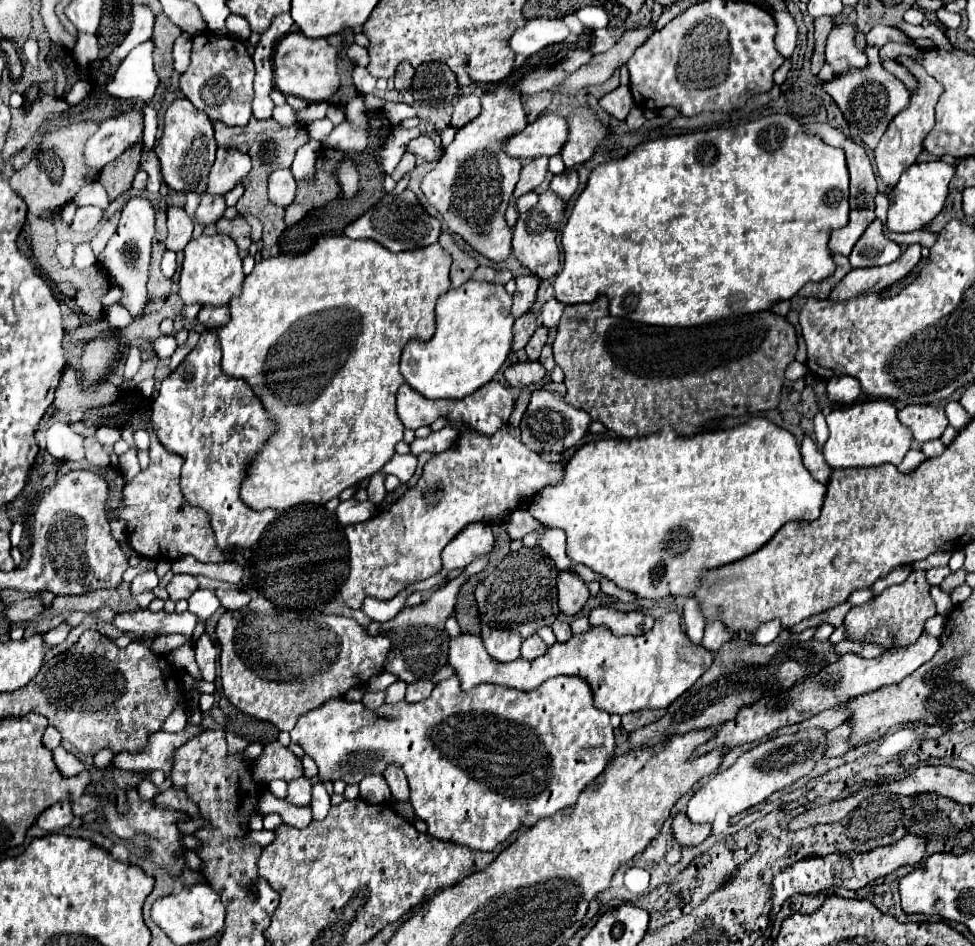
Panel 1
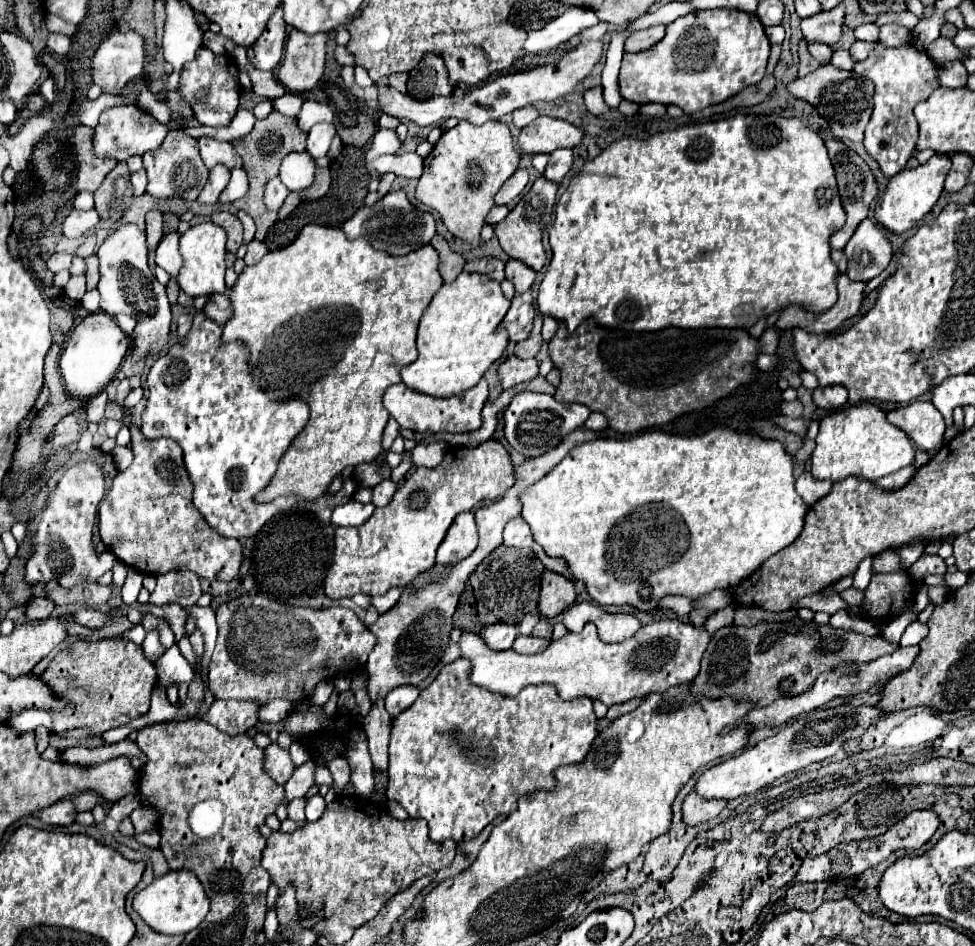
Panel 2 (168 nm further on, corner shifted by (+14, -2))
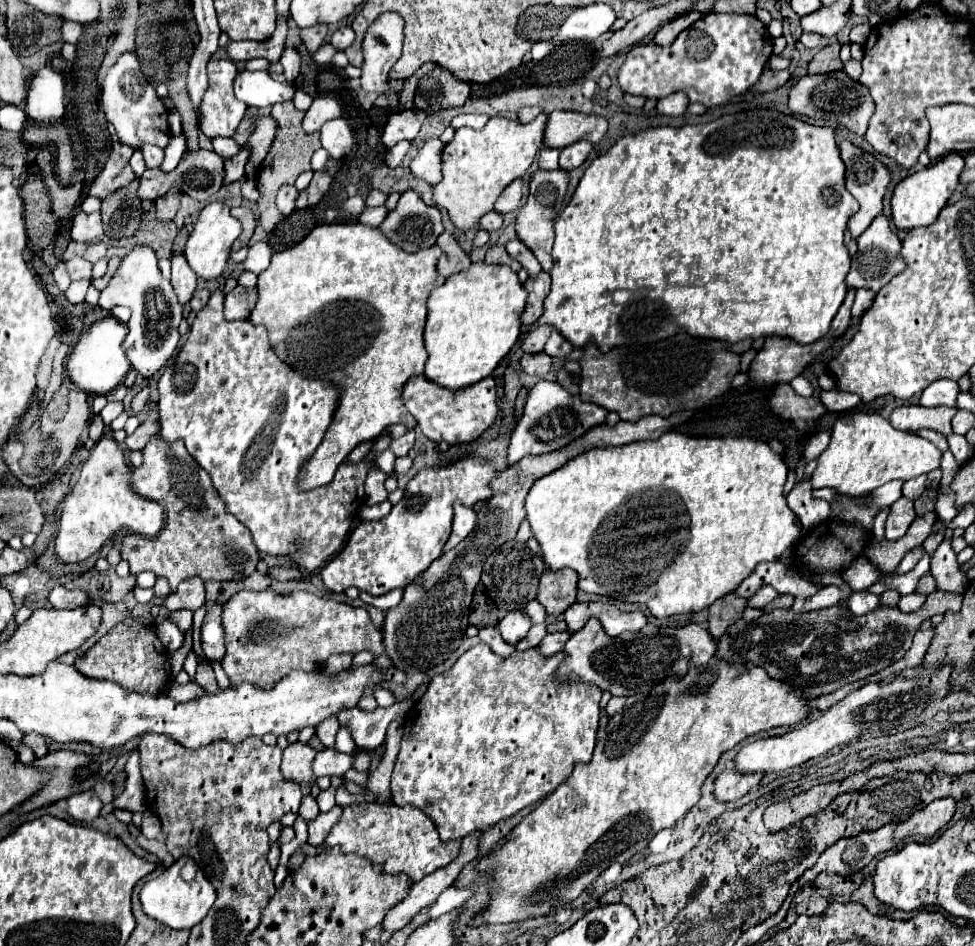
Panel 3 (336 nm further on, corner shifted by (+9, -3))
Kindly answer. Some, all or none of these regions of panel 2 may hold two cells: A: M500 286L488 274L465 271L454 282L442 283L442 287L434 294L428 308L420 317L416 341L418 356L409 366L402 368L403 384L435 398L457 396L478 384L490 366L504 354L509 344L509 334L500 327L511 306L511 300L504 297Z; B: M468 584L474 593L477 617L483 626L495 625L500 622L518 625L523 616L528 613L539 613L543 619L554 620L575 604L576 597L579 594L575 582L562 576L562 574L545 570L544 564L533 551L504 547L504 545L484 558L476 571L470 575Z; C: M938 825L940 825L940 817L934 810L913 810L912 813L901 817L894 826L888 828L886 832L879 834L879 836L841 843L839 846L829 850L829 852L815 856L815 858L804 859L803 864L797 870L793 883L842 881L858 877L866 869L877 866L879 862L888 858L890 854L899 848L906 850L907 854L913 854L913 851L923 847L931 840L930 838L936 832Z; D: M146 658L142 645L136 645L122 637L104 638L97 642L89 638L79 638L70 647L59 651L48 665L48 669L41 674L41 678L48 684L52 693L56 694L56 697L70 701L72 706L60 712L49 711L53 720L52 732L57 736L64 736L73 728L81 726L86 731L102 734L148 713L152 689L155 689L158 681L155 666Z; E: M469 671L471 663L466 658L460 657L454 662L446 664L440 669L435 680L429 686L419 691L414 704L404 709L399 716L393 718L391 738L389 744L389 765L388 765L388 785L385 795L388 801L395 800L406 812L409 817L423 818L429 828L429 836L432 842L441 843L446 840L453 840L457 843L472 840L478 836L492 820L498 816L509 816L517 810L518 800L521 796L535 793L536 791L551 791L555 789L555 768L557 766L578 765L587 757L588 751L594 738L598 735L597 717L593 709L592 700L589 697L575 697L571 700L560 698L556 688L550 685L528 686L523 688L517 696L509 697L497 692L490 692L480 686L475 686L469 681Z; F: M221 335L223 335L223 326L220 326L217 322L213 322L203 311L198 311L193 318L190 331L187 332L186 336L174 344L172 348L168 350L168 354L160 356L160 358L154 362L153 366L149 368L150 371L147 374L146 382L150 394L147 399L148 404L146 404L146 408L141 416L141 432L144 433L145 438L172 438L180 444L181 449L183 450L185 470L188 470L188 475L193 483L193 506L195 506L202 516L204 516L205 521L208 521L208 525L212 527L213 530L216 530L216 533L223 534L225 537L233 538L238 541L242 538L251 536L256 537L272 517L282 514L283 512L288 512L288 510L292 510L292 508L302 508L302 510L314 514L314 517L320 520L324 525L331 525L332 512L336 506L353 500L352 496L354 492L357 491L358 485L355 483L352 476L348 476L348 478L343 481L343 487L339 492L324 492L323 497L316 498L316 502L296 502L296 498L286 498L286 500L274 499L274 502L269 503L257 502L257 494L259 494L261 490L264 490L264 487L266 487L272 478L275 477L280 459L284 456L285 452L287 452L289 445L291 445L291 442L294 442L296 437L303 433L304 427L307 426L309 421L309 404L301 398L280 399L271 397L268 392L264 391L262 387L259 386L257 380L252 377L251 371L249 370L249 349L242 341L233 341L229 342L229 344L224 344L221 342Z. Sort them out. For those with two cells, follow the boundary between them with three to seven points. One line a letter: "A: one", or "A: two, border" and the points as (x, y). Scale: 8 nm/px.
A: one
B: two, border (545, 570), (540, 577), (536, 606), (537, 612)
C: one
D: one
E: one
F: one

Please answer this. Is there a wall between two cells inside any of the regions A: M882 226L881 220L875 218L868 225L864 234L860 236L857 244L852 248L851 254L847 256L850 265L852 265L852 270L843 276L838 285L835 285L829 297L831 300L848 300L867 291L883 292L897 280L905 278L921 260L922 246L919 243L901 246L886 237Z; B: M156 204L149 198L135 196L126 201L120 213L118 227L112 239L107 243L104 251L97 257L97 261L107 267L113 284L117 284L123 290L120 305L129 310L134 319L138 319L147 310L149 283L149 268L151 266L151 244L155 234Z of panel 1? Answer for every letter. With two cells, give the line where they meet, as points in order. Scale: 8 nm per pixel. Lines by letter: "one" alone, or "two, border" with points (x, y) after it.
A: two, border (902, 246), (901, 254), (888, 264), (852, 269)
B: one

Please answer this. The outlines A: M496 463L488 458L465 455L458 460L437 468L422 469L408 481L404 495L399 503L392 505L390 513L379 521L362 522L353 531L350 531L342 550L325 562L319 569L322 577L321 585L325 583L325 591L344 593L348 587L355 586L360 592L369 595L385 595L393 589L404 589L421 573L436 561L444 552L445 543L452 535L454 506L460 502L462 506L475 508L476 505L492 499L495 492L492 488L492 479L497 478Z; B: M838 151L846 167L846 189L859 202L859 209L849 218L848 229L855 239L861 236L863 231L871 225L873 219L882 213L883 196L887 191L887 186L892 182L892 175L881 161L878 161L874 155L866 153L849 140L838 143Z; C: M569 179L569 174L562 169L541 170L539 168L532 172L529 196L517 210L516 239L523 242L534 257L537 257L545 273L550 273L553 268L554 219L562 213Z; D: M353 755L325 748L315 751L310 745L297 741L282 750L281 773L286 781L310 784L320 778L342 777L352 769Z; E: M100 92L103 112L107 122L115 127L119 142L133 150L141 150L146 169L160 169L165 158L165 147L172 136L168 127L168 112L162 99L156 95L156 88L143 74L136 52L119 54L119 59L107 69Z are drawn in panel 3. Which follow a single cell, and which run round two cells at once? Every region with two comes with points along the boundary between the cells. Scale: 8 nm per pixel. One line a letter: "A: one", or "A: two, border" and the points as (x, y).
A: one
B: one
C: one
D: two, border (318, 752), (313, 757), (311, 764), (313, 781)
E: two, border (139, 149), (143, 145), (155, 145), (164, 149)

